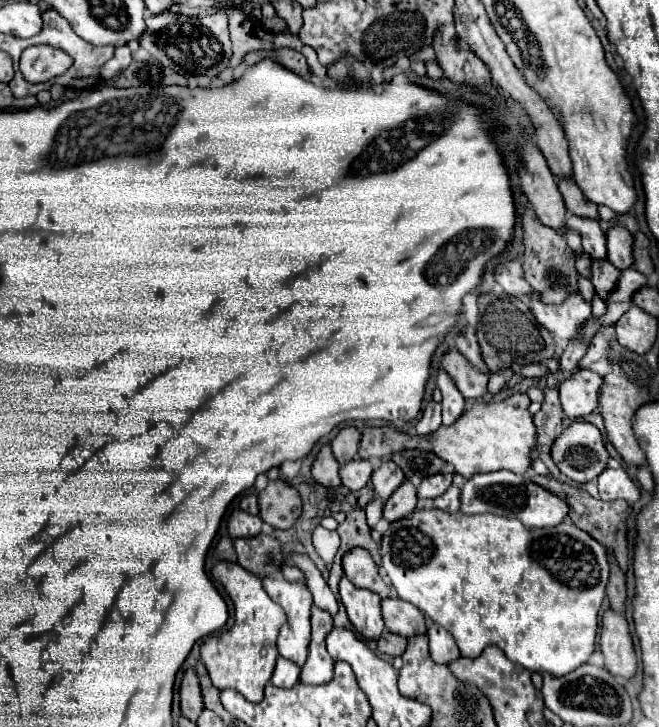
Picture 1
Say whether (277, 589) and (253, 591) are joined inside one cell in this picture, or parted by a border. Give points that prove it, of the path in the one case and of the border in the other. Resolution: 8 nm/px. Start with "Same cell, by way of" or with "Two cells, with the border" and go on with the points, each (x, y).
Two cells, with the border (261, 576), (260, 579), (262, 580), (265, 592), (273, 600), (276, 600), (277, 604), (283, 607), (287, 615), (286, 624), (279, 630), (276, 644)

